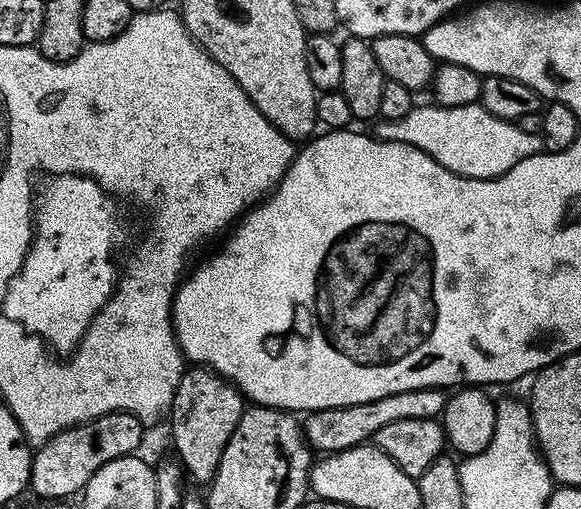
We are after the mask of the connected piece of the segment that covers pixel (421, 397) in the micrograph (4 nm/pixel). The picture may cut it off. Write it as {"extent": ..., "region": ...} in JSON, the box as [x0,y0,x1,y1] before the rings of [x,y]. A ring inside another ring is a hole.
{"extent":[304,389,447,455],"region":[[[413,389],[400,391],[396,395],[384,395],[368,403],[345,405],[335,409],[316,409],[307,412],[304,417],[304,440],[311,450],[327,455],[343,452],[357,445],[365,445],[388,423],[397,423],[400,419],[438,419],[446,408],[447,394],[442,389]]]}

